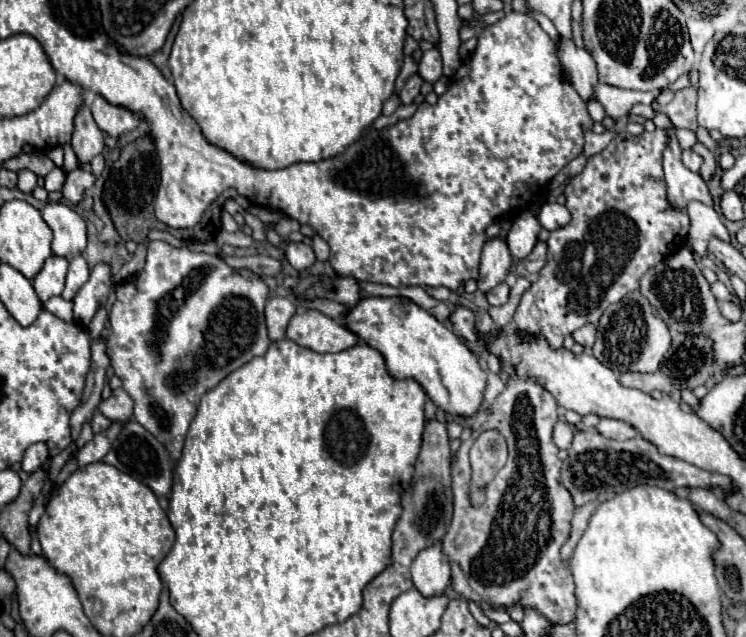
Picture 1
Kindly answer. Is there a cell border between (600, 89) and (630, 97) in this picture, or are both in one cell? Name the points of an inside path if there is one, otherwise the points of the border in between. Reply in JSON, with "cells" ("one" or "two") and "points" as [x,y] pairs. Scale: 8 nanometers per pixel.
{"cells":"one","points":[[615,95]]}

